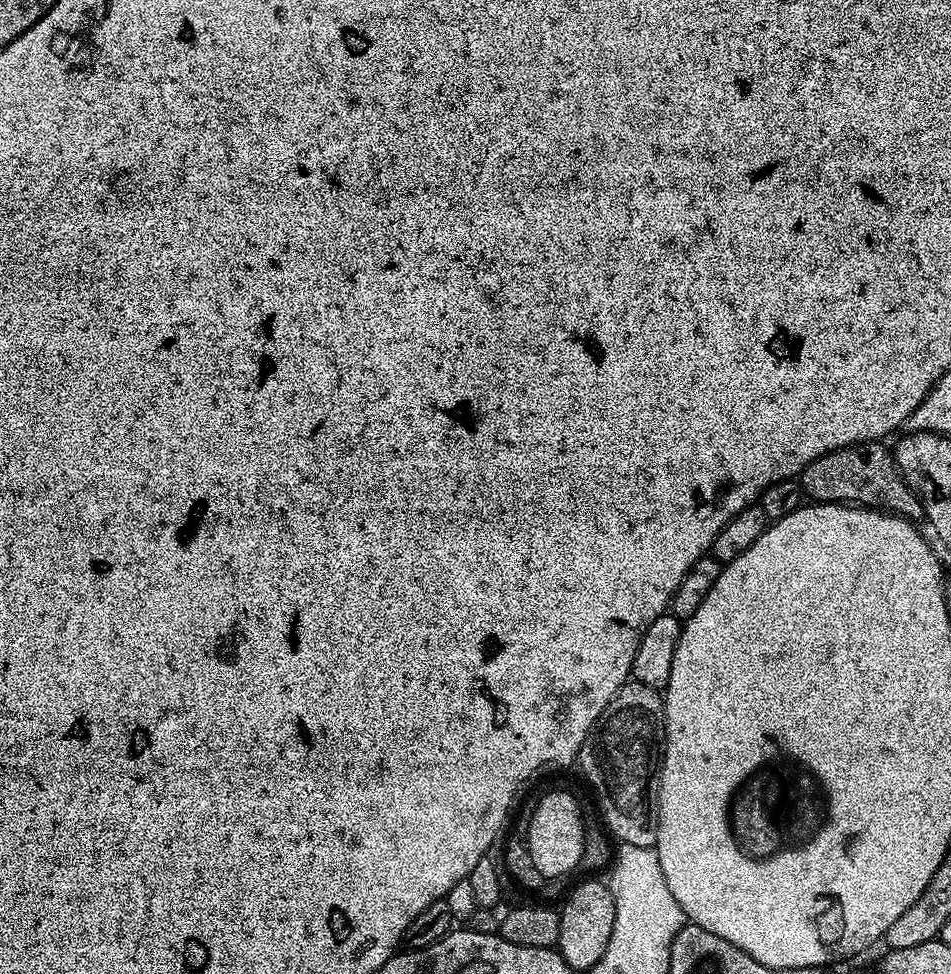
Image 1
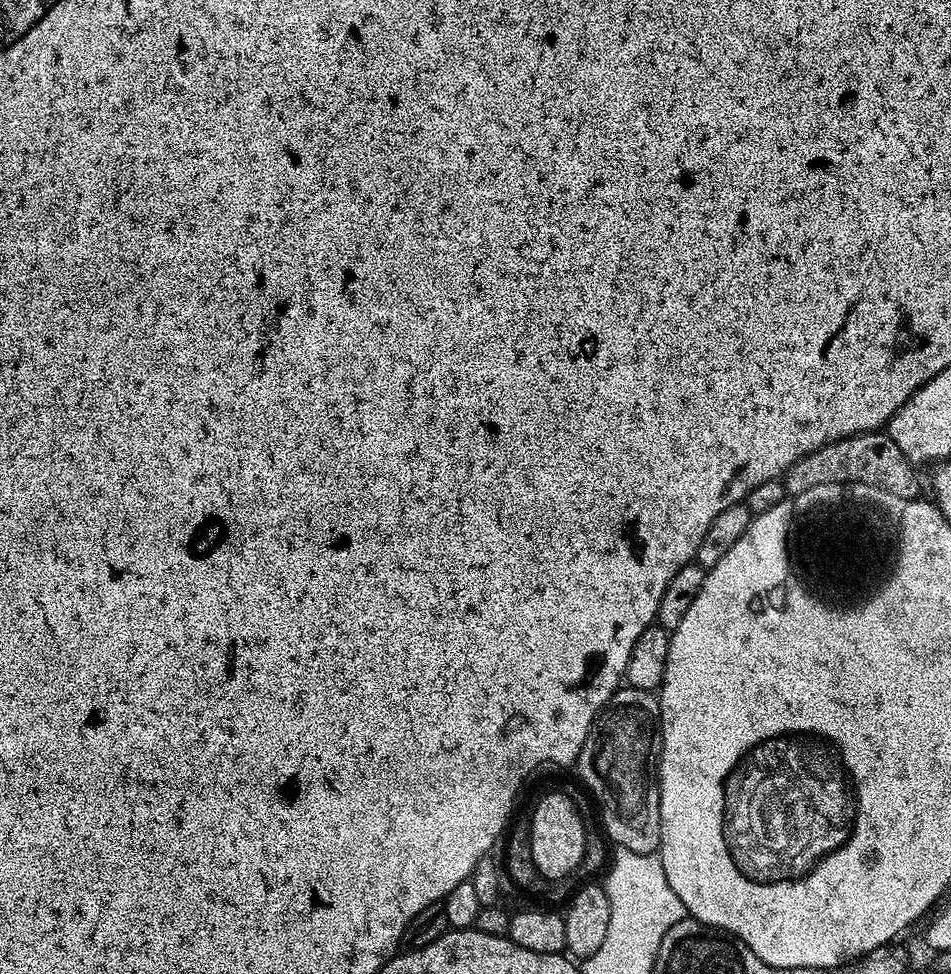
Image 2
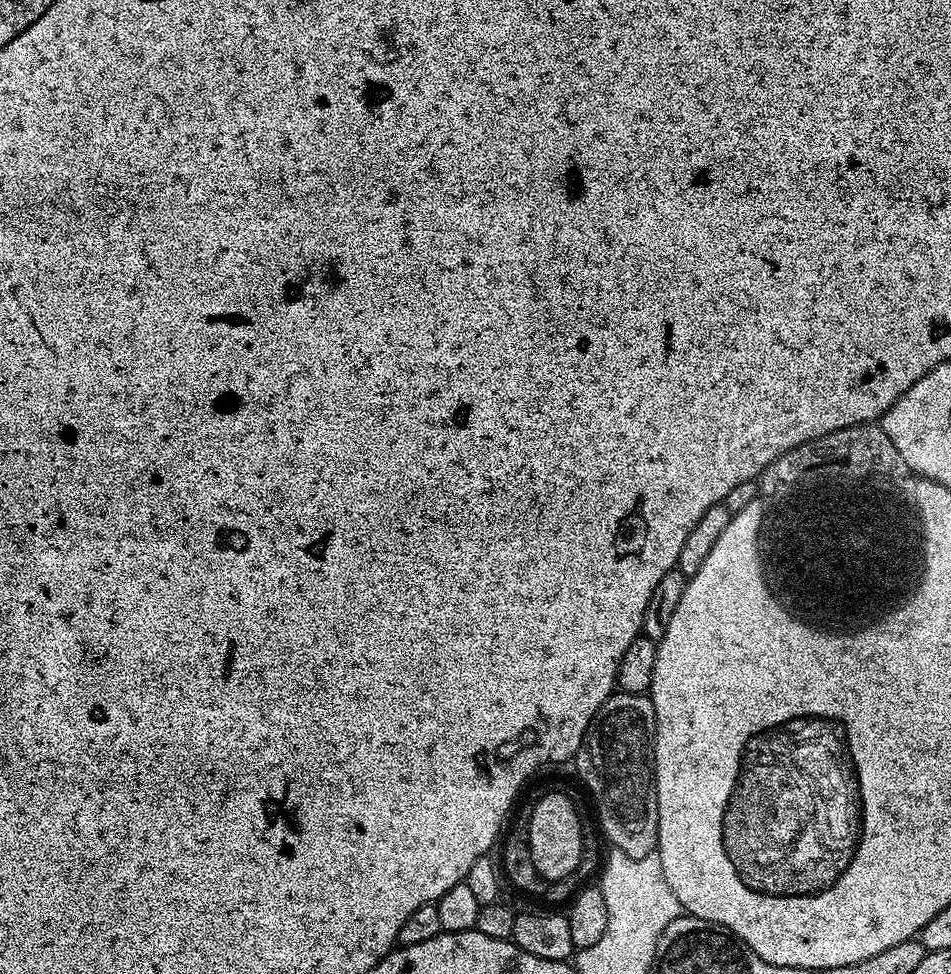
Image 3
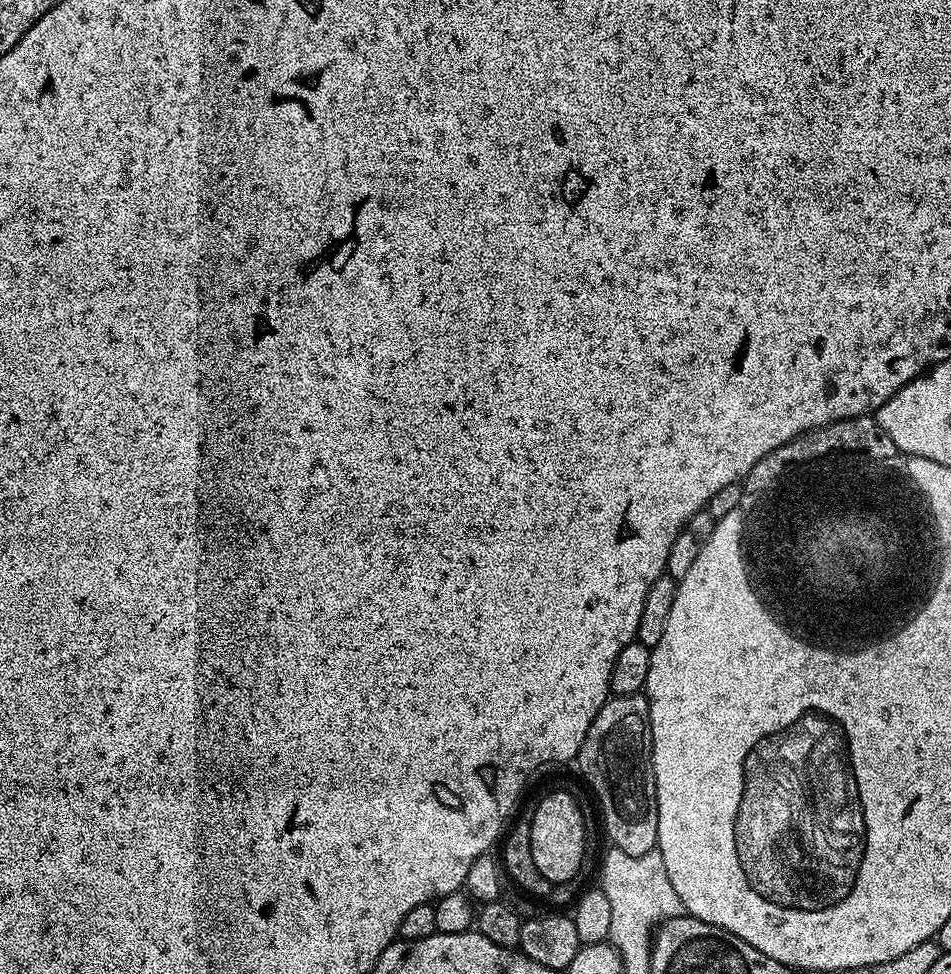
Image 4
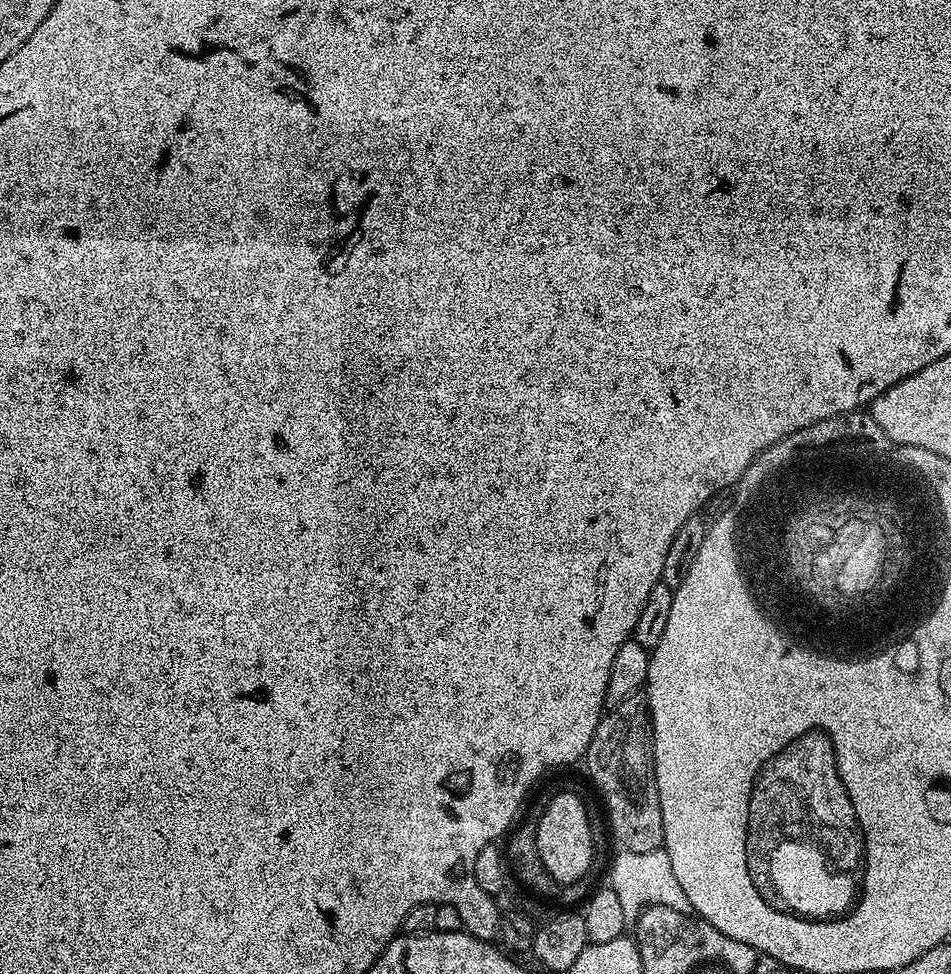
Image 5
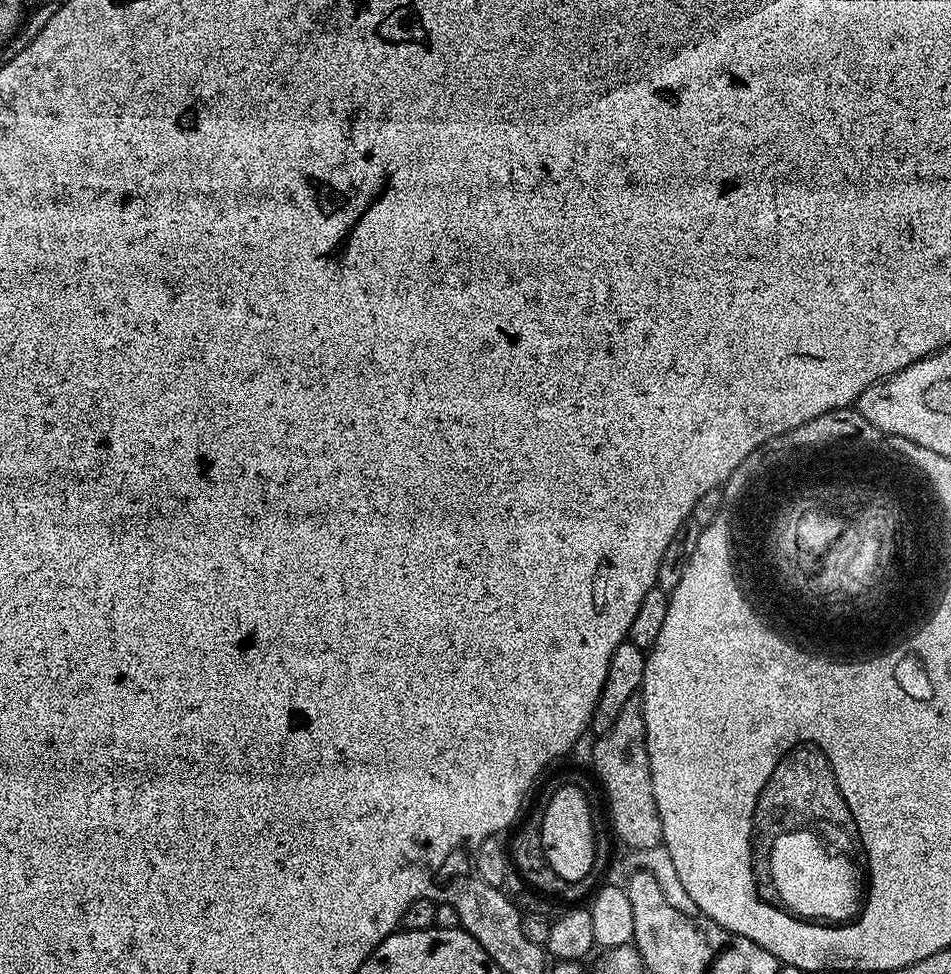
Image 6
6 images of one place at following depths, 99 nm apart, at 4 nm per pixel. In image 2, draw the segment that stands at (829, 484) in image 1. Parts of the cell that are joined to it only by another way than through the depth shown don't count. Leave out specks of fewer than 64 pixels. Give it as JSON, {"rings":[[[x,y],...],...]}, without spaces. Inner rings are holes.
{"rings":[[[887,431],[859,432],[856,436],[847,436],[844,440],[835,440],[804,456],[786,473],[786,488],[789,493],[810,490],[814,486],[827,484],[853,484],[862,482],[866,486],[887,488],[898,494],[898,498],[917,499],[921,495],[920,480],[916,477],[917,465],[908,461],[906,454],[894,446]]]}

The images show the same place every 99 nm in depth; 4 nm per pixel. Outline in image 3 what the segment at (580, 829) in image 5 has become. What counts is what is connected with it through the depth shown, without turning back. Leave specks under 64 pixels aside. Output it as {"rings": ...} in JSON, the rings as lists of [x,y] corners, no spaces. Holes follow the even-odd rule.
{"rings":[[[548,792],[532,808],[528,816],[528,845],[530,858],[538,866],[538,874],[549,882],[564,880],[580,864],[584,856],[584,828],[580,825],[580,812],[564,792]]]}

